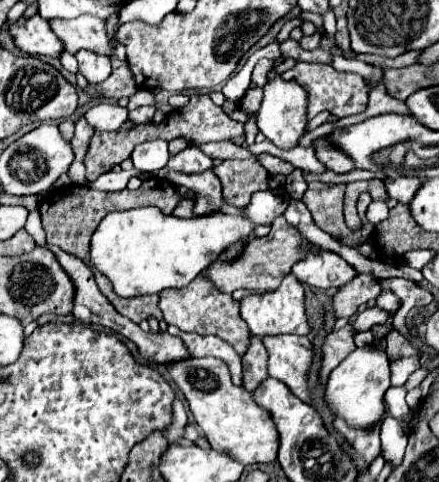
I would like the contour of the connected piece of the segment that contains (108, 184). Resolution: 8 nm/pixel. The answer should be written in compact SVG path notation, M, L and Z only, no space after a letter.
M135 168L131 170L121 170L120 172L109 171L100 175L96 181L90 183L94 189L101 191L120 191L127 187L129 179L133 176L140 176L140 171Z

